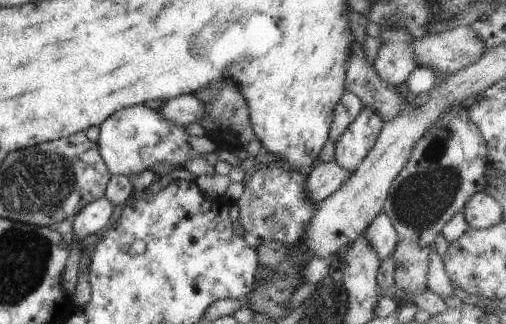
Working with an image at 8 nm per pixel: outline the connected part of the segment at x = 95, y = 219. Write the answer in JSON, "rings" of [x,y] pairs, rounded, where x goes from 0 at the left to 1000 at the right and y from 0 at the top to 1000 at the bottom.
{"rings":[[[208,605],[172,630],[142,679],[142,710],[162,753],[194,719],[221,673],[225,630]]]}

